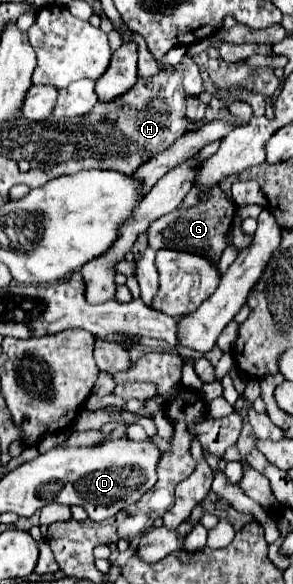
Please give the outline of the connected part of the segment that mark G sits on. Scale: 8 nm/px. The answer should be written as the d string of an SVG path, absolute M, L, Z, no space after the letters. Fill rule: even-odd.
M220 187L212 189L208 201L204 205L198 205L196 209L184 209L184 211L172 211L160 219L156 219L148 229L148 245L158 249L176 249L176 251L190 251L210 257L212 261L218 261L222 251L226 249L224 235L232 225L234 217L234 203L230 203Z

